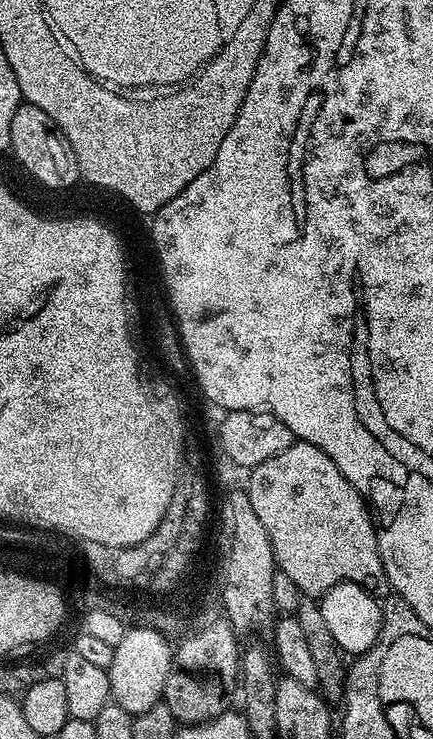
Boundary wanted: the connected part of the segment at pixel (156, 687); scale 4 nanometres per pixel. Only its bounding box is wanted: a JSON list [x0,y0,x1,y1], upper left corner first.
[108,626,173,717]

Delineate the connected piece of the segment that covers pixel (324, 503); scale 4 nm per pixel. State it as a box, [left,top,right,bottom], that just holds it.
[246,442,390,598]

